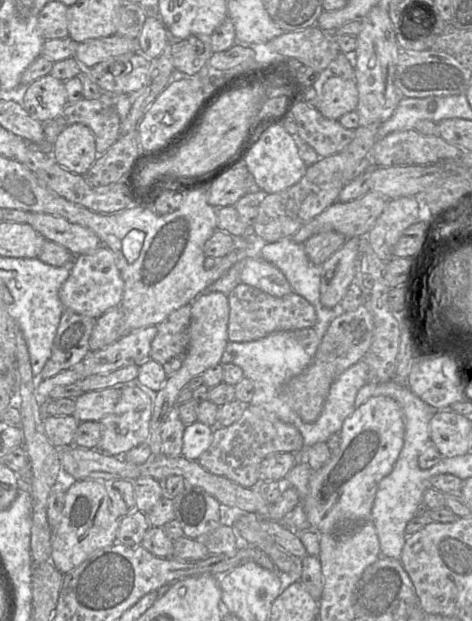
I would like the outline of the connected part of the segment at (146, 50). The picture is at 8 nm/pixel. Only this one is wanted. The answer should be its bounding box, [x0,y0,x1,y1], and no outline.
[134,17,169,60]

